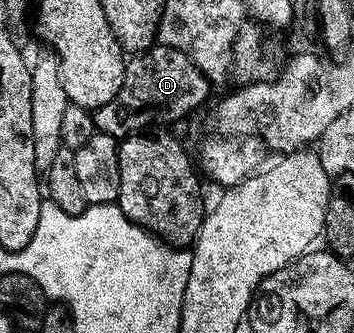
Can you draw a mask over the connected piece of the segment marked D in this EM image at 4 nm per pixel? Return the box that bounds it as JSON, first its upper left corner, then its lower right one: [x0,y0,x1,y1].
[93,44,213,140]

